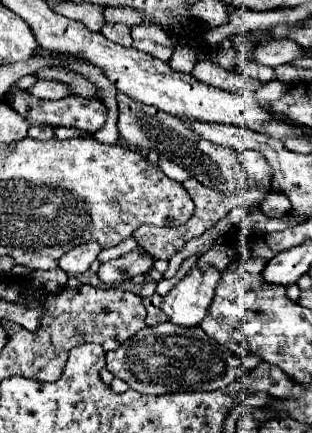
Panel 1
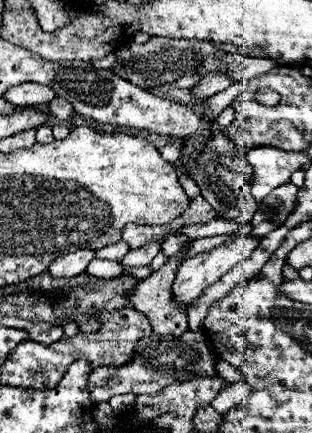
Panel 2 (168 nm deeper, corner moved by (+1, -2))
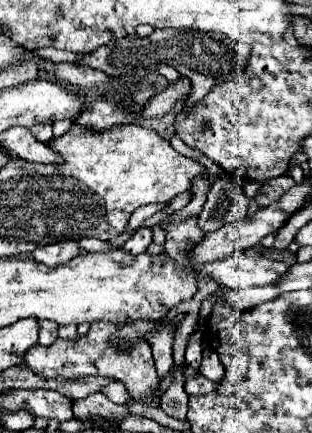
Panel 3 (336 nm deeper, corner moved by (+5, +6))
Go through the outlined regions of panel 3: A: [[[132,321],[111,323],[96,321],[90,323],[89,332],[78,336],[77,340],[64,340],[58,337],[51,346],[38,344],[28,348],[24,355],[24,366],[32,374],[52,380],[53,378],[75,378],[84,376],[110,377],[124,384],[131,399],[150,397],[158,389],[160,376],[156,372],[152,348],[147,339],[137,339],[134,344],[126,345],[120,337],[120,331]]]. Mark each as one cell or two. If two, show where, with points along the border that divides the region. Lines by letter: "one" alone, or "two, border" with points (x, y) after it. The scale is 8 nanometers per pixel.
A: one

